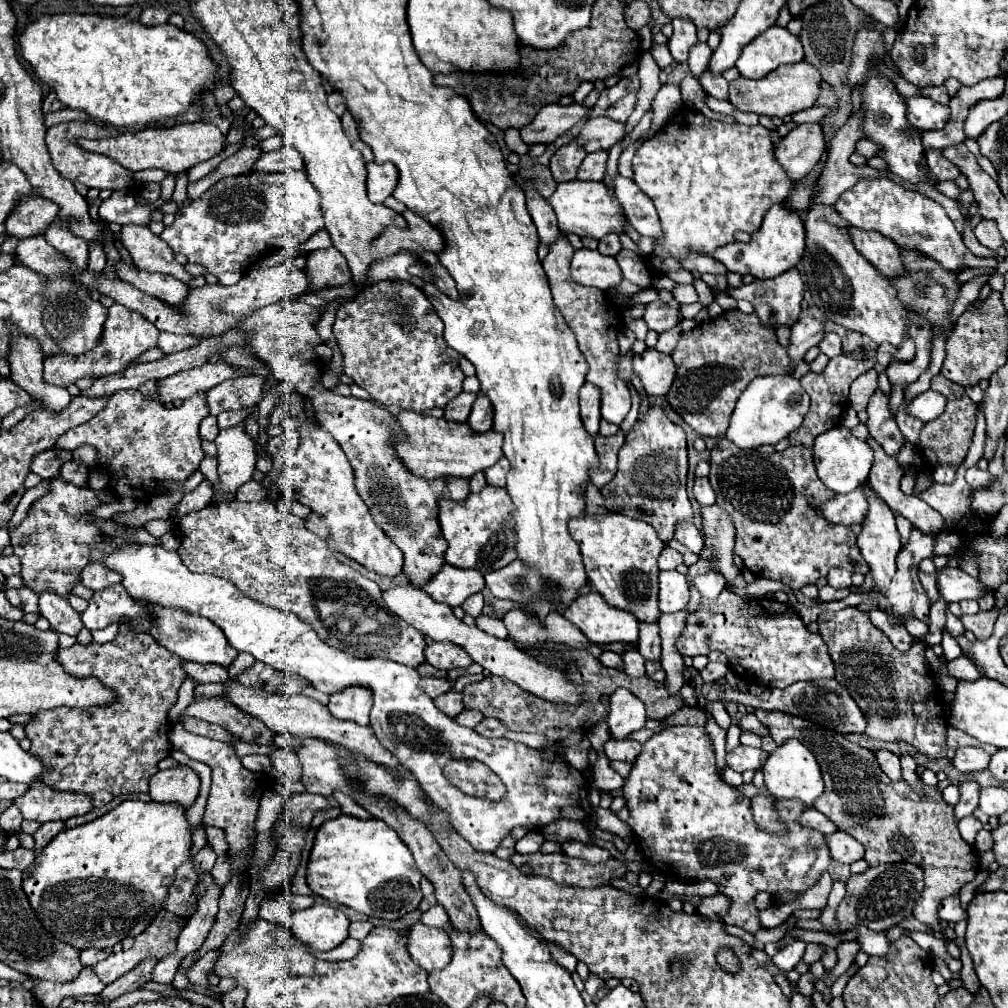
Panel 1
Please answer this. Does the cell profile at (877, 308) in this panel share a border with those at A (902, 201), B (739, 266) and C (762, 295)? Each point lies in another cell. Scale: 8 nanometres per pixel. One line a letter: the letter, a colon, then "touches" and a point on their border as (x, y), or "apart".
A: touches (840, 214)
B: touches (804, 242)
C: touches (802, 278)

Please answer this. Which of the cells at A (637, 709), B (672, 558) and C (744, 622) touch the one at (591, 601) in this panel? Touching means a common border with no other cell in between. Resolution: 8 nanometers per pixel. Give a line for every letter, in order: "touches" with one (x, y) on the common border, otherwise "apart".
A: apart
B: apart
C: apart

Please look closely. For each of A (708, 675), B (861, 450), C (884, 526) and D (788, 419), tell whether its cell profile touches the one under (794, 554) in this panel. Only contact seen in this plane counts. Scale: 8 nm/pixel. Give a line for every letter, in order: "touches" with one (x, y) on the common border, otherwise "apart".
A: apart
B: touches (818, 476)
C: touches (861, 555)
D: touches (738, 446)

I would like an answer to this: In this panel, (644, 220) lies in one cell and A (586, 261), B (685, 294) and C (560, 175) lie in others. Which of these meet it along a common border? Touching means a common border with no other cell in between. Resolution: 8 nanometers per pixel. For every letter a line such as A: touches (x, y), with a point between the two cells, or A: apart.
A: apart
B: apart
C: apart

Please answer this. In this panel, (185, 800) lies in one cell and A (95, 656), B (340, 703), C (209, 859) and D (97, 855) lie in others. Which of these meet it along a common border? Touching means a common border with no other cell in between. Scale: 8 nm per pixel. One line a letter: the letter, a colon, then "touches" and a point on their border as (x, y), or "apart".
A: touches (149, 780)
B: apart
C: apart
D: touches (170, 802)

